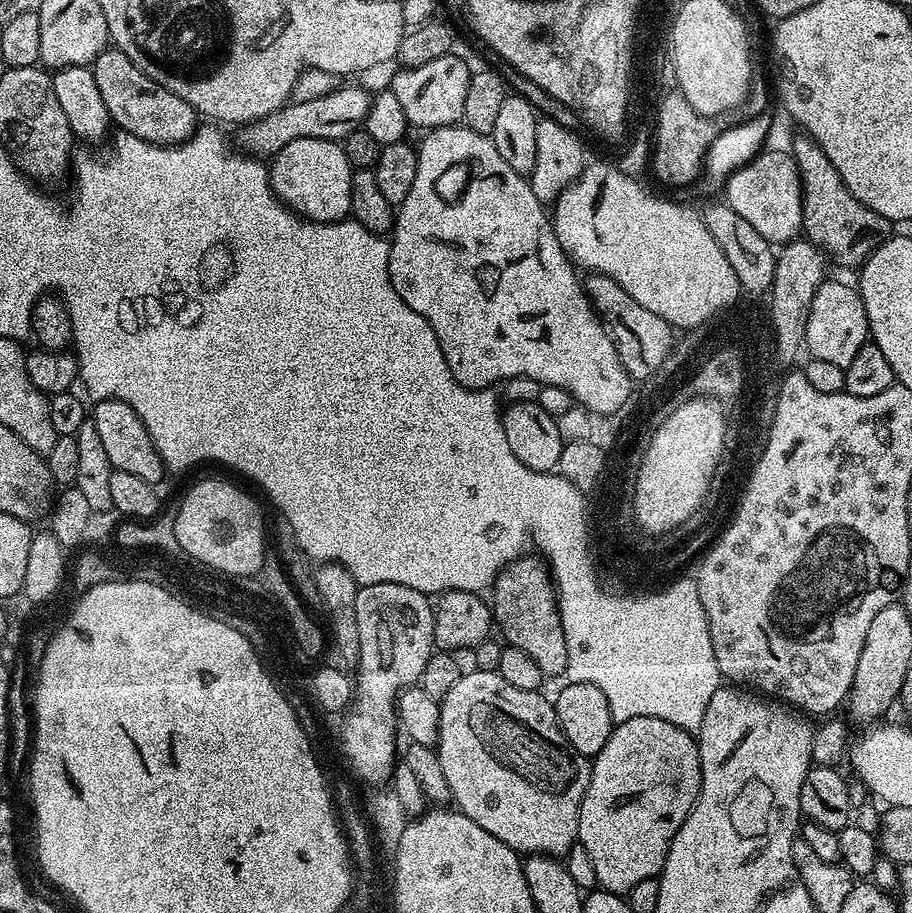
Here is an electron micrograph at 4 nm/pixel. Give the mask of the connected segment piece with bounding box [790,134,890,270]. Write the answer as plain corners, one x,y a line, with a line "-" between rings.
800,134
790,146
790,153
796,160
800,172
801,194
803,196
803,235
815,242
829,257
832,256
844,268
859,269
868,255
890,235
890,221
882,218
870,206
858,202
854,194
842,182
834,162
817,146
811,136

